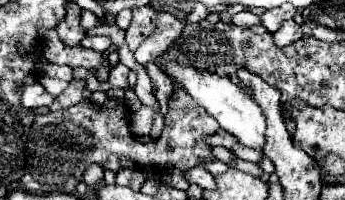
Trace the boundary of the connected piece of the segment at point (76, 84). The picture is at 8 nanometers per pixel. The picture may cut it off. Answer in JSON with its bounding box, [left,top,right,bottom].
[48,79,86,111]

